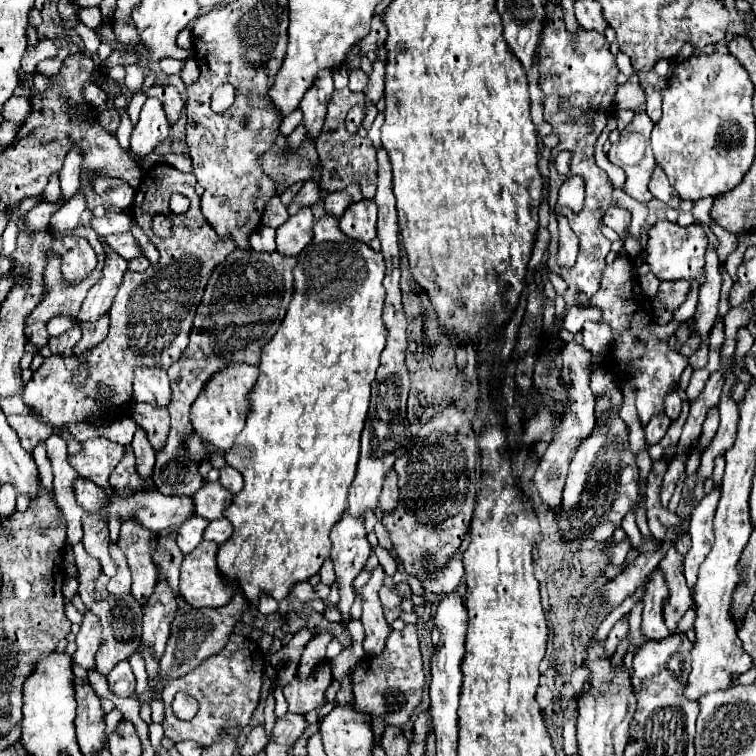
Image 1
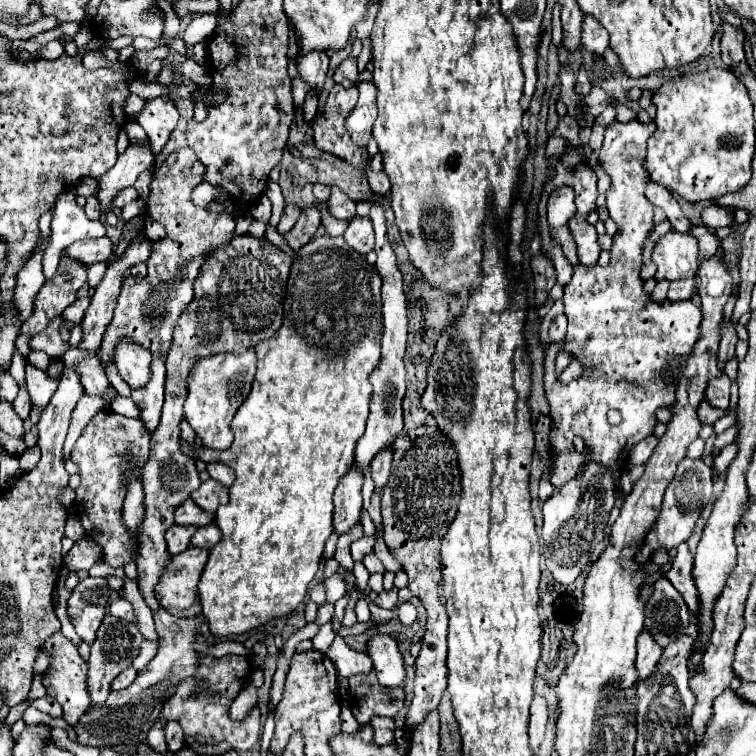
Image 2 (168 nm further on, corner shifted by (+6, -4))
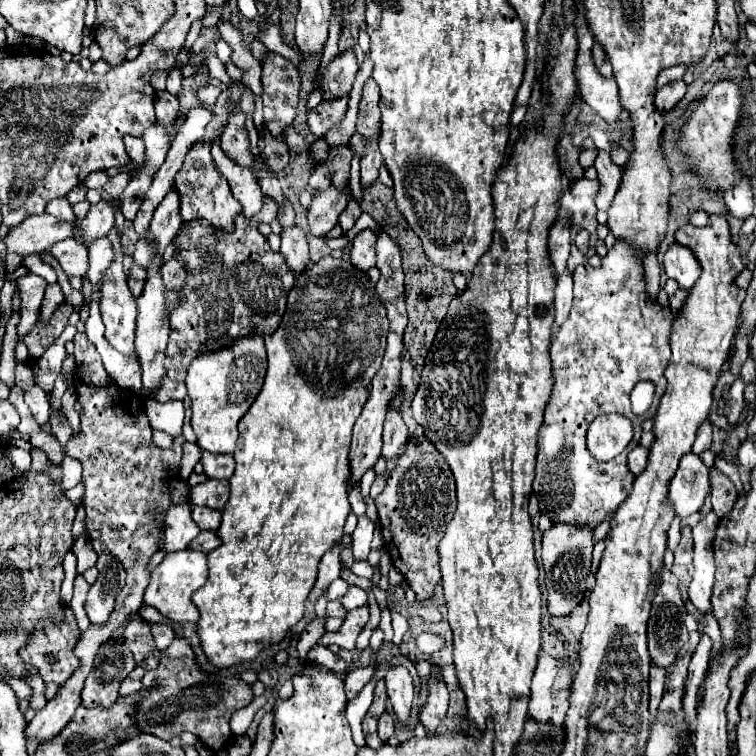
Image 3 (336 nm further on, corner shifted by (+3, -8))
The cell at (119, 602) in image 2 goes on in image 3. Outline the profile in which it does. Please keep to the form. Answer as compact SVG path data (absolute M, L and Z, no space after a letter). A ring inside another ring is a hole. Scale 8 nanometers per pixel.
M129 620L123 632L125 646L133 654L135 664L143 670L155 670L161 660L161 650L155 646L151 628L143 620Z

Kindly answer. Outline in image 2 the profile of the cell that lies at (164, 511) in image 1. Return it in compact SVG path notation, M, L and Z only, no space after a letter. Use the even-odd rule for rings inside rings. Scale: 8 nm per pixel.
M190 498L184 504L180 504L178 508L174 508L174 524L180 524L180 526L190 526L190 524L204 526L204 524L210 524L212 520L214 520L214 516L200 510Z

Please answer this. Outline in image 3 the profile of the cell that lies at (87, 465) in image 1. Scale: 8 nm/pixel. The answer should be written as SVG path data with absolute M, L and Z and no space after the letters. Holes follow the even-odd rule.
M75 334L75 390L77 402L81 404L81 428L67 446L65 454L79 460L83 466L83 486L85 486L85 510L87 510L87 534L93 542L95 552L109 552L113 554L127 572L127 584L119 592L115 600L115 610L111 612L107 624L103 626L89 626L81 636L79 644L75 644L75 656L79 658L79 668L73 672L67 684L59 686L57 694L47 702L43 710L35 714L35 718L27 726L27 738L37 738L39 742L51 740L63 730L63 724L73 718L75 708L81 704L81 690L83 682L91 670L95 652L103 640L111 640L115 632L131 620L133 614L139 612L143 606L143 594L149 584L149 570L147 564L151 556L159 550L159 532L155 532L155 520L147 516L147 508L167 508L167 484L163 478L179 476L181 454L183 454L183 436L175 438L171 450L161 450L151 440L151 424L147 414L143 412L143 404L137 398L129 396L127 390L113 384L107 376L101 356L95 352L93 344L87 344L87 338Z

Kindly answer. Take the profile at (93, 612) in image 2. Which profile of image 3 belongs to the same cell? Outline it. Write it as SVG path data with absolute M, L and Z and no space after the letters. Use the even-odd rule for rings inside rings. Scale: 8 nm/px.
M99 554L97 570L99 578L87 594L85 610L93 624L105 624L109 614L113 612L115 598L123 588L125 572L123 568L119 568L119 560L115 560L115 556L103 556L103 554Z

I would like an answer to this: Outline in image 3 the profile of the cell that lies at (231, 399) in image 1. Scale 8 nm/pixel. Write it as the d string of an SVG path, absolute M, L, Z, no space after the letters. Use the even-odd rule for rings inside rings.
M245 336L235 344L219 350L205 352L191 360L187 370L187 394L191 398L191 426L197 434L197 444L215 454L231 454L237 444L237 424L257 398L267 372L267 352L263 336Z

